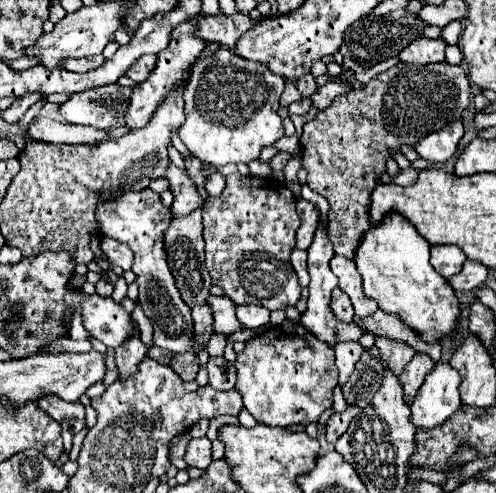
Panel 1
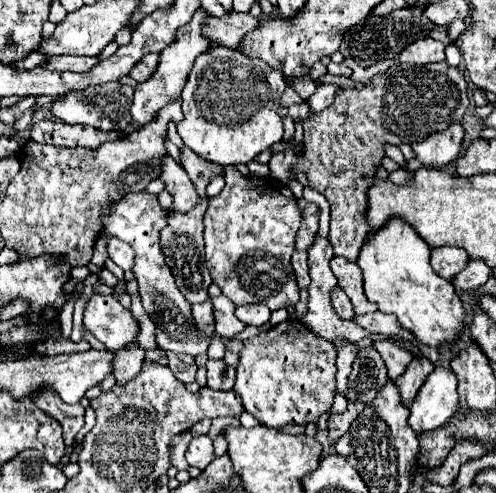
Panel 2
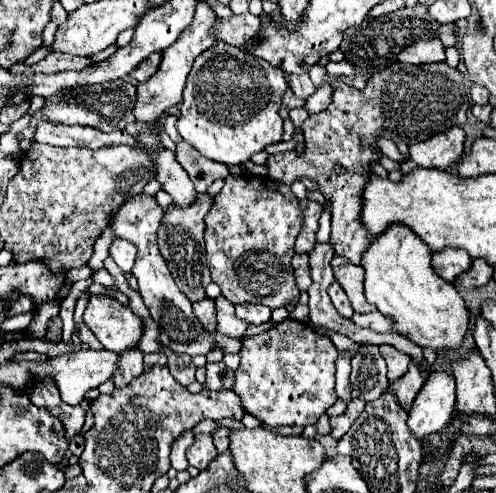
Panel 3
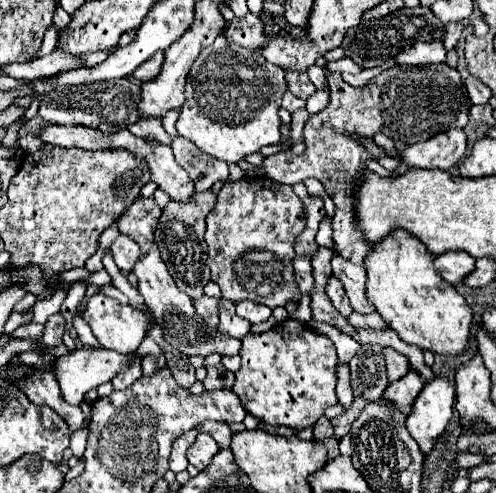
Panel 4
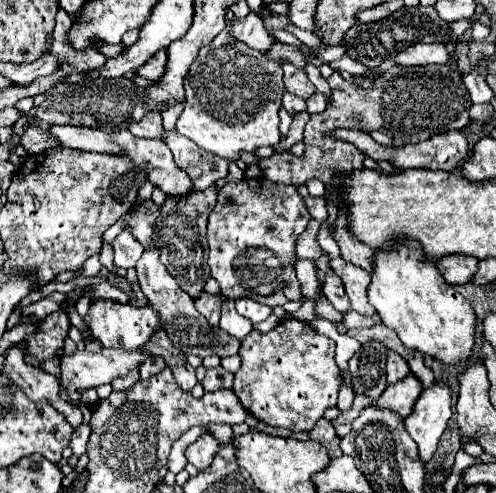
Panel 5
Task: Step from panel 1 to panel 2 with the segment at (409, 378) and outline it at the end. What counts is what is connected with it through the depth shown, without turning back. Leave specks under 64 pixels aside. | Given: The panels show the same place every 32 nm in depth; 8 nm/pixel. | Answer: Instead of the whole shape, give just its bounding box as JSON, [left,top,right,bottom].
[394,358,434,408]

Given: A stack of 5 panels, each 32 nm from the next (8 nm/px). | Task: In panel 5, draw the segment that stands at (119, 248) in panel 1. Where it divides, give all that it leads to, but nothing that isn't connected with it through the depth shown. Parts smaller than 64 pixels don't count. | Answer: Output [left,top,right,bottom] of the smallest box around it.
[112,228,144,268]

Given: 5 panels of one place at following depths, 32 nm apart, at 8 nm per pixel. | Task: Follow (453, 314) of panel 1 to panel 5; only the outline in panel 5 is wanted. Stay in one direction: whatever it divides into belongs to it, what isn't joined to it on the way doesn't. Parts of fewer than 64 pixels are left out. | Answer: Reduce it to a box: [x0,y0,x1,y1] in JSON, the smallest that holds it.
[368,242,476,364]

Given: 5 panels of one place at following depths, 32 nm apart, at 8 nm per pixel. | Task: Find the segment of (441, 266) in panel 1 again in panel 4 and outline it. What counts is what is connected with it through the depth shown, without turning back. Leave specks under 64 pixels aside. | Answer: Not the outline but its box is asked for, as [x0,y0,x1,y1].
[434,252,476,286]

